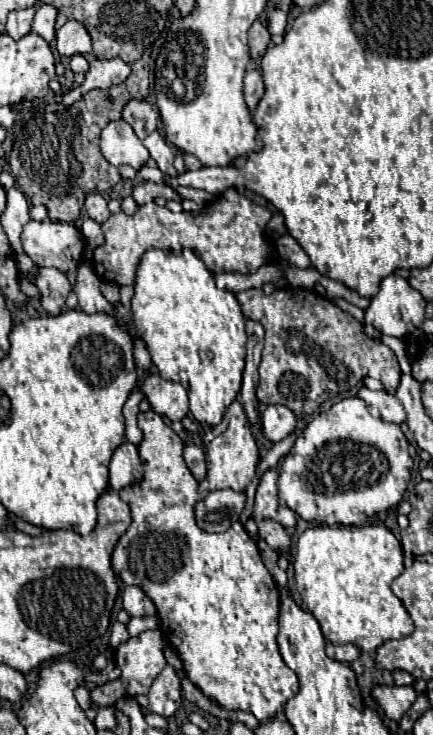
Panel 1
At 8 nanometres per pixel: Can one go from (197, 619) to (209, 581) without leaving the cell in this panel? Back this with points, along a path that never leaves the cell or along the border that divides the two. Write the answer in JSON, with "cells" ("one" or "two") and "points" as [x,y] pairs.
{"cells":"one","points":[[200,598]]}

